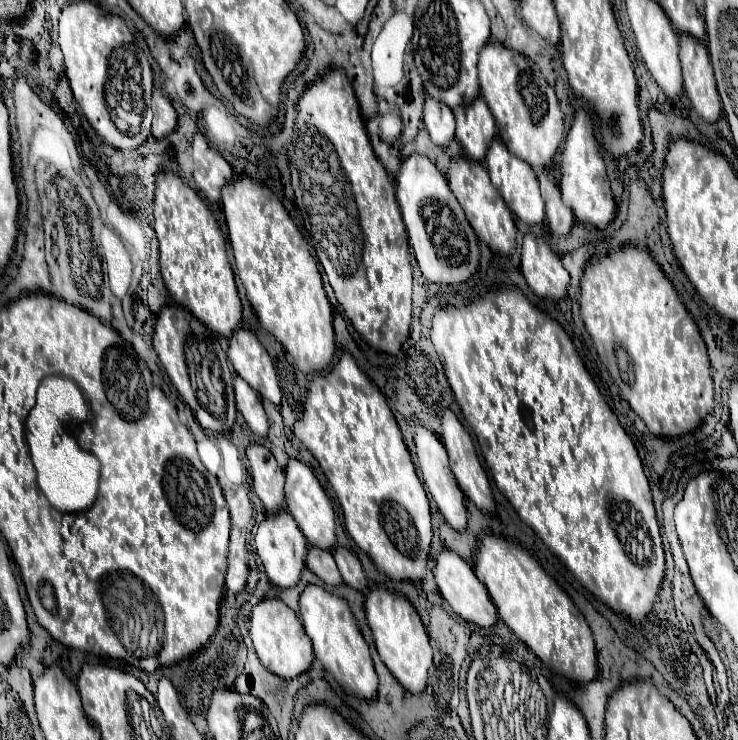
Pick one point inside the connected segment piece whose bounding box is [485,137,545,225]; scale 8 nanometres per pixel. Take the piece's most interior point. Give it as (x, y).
(513, 178)

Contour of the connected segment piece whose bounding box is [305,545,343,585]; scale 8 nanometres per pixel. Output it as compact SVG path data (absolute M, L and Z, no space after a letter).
M309 547L307 551L307 567L317 575L321 577L325 583L329 585L339 585L343 579L339 575L339 569L335 565L335 559L331 555L329 549L321 549L321 547Z

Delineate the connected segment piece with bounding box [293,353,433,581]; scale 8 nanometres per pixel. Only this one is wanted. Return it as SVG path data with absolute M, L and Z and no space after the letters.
M343 353L338 364L325 376L314 376L310 382L305 411L293 427L295 437L311 451L327 475L345 515L347 533L373 559L377 569L391 579L423 579L431 547L431 515L425 489L415 473L411 455L403 441L393 411L377 385L359 369L351 353Z

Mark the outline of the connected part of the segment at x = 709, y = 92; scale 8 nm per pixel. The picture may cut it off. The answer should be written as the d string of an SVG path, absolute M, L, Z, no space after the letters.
M681 35L681 53L683 65L683 81L687 97L693 103L693 109L699 113L701 119L715 123L721 115L721 99L709 59L707 45L693 35Z

